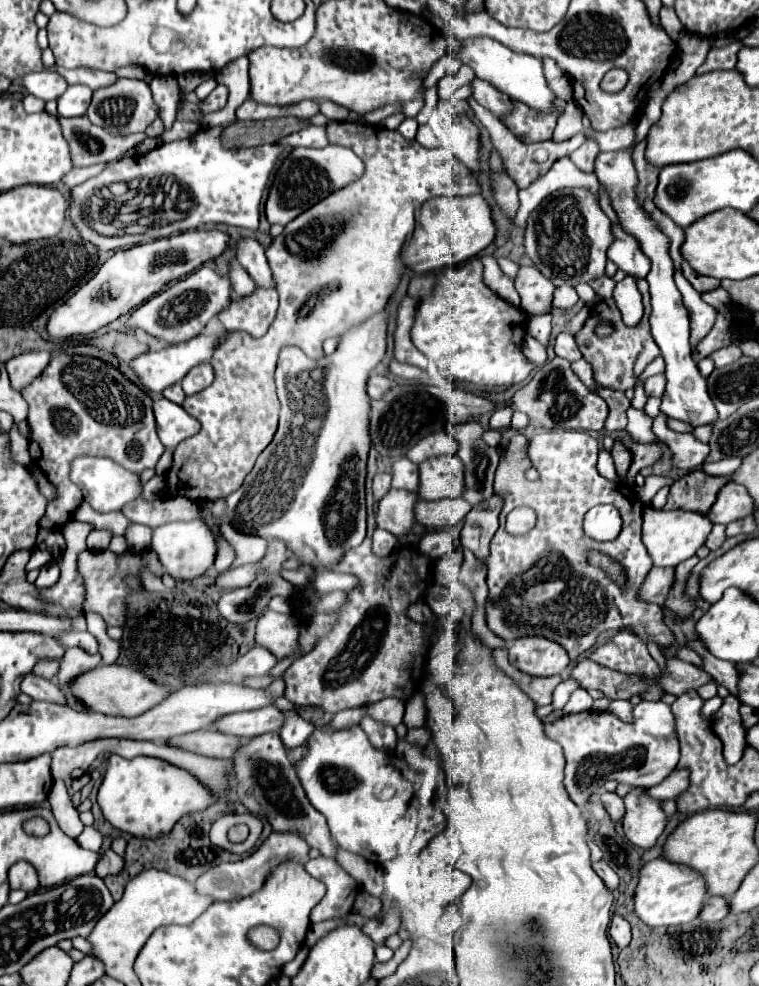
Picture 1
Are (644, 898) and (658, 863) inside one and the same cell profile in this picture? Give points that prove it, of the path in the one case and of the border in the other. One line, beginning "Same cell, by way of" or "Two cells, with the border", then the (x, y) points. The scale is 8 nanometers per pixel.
Same cell, by way of (653, 881)

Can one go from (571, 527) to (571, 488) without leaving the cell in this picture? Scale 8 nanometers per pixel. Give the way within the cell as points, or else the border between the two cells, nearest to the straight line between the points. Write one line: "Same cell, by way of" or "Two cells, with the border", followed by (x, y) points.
Same cell, by way of (566, 516), (578, 501)

